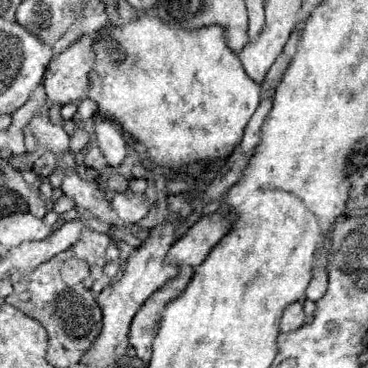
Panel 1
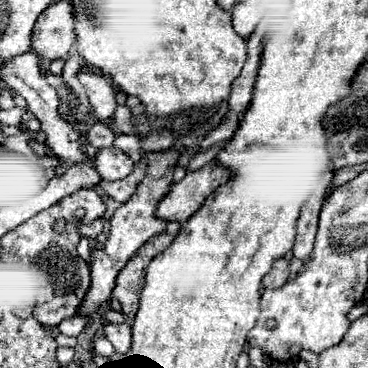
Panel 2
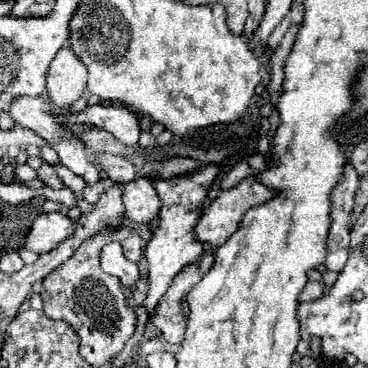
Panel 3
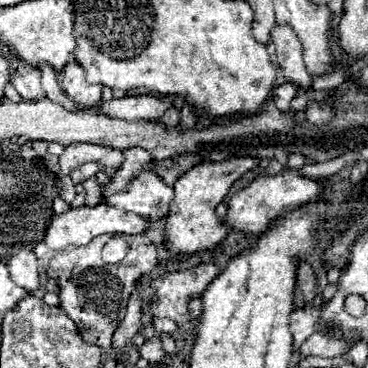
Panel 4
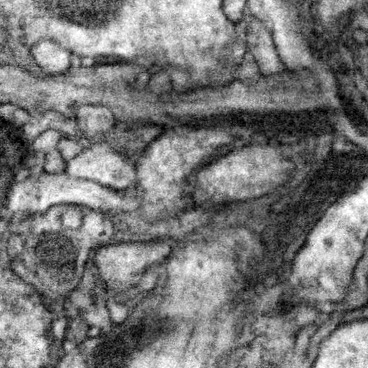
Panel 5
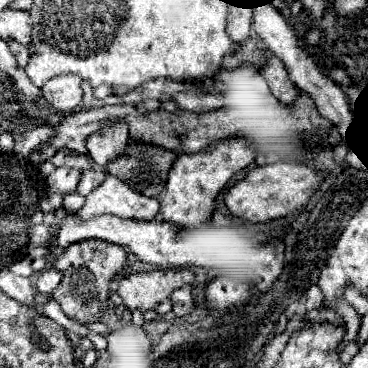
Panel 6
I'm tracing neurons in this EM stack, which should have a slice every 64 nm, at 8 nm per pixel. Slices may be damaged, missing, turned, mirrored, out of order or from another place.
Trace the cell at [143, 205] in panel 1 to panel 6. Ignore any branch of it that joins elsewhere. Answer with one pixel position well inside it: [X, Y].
[113, 197]

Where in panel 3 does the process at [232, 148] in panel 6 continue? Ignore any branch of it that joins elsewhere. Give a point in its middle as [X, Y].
[175, 245]

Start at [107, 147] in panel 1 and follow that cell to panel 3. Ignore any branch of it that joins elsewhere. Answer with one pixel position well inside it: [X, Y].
[118, 119]

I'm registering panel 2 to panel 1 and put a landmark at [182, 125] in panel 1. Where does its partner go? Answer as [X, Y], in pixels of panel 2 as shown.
[170, 81]

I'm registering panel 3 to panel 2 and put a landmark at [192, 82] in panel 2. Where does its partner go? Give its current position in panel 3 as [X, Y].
[210, 107]

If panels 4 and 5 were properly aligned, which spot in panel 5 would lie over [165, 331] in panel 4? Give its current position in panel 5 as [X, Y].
[117, 302]

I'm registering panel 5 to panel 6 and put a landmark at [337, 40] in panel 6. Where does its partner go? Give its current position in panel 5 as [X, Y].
[331, 25]

